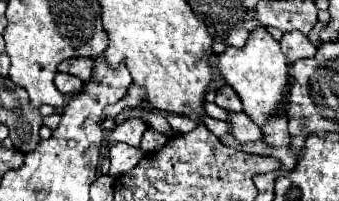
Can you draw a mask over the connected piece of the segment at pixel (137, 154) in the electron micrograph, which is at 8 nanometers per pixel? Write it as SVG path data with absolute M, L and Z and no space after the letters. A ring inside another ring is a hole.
M113 144L109 150L109 160L111 160L111 168L109 168L109 176L117 178L125 172L129 172L133 166L137 166L137 162L143 158L143 150L141 148L133 148L127 144Z

